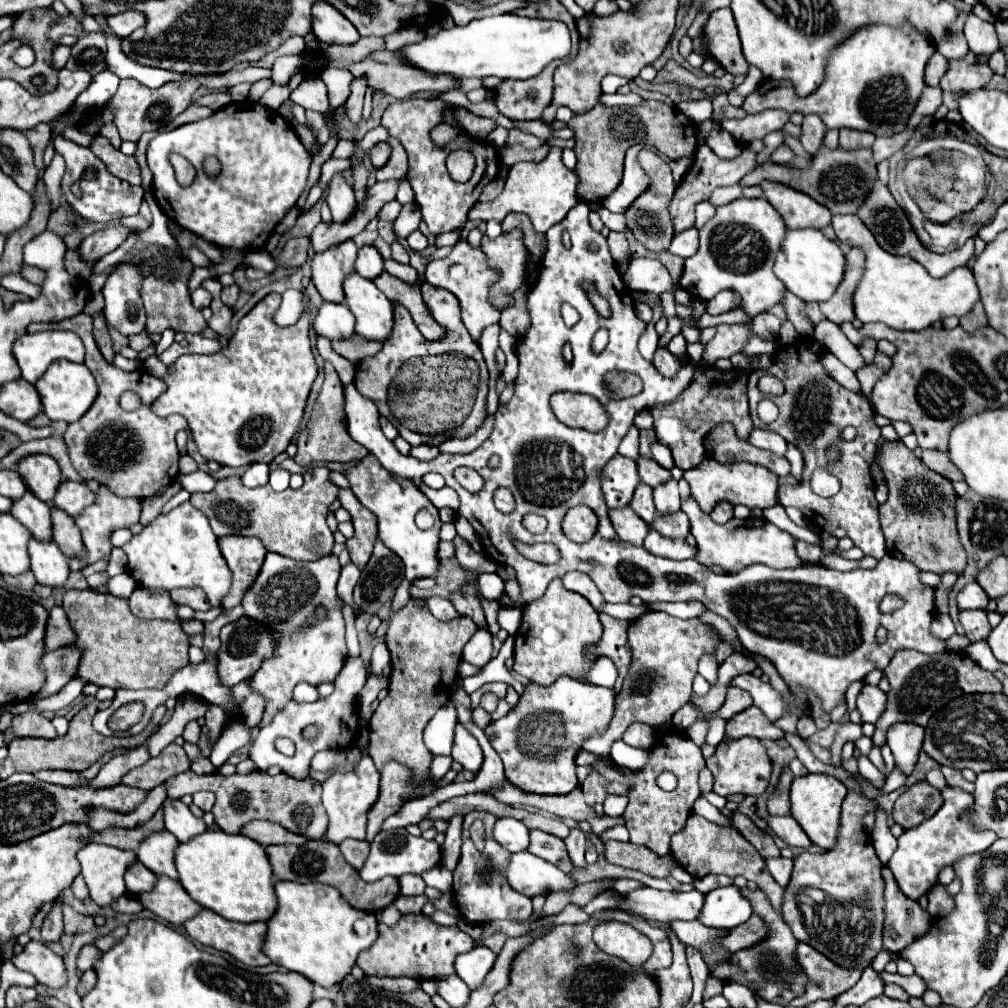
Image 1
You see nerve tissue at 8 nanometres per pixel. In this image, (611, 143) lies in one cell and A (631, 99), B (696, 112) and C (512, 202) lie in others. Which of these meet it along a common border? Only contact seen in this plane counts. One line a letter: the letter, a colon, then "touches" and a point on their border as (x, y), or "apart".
A: touches (619, 105)
B: touches (685, 115)
C: touches (577, 185)

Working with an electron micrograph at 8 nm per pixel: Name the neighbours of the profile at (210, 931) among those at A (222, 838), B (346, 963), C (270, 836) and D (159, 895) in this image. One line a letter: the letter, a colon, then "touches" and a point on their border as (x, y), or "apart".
A: touches (230, 919)
B: touches (262, 943)
C: apart
D: touches (193, 916)

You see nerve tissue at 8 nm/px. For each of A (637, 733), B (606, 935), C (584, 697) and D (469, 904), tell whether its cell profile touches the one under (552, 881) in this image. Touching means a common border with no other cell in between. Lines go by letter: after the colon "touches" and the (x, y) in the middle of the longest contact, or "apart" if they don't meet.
A: apart
B: apart
C: apart
D: touches (511, 884)

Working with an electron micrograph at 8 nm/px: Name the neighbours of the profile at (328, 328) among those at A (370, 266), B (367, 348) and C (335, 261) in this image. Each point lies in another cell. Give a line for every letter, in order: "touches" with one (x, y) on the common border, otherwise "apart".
A: apart
B: touches (343, 338)
C: touches (333, 301)

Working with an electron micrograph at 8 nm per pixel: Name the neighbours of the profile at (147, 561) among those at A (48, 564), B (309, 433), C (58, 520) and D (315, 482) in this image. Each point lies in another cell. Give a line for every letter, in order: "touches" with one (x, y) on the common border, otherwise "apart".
A: apart
B: apart
C: apart
D: touches (205, 517)

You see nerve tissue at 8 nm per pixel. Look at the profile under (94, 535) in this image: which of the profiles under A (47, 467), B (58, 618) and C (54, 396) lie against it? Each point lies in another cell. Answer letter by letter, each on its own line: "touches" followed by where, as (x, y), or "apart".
A: apart
B: apart
C: apart

